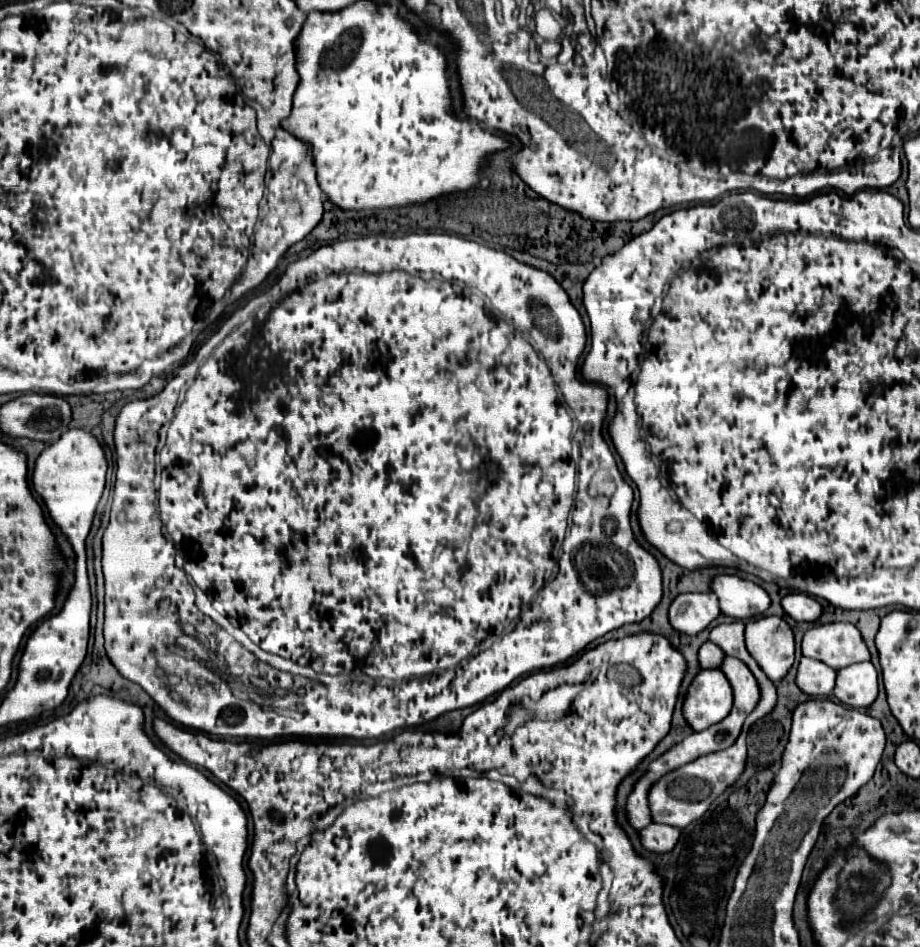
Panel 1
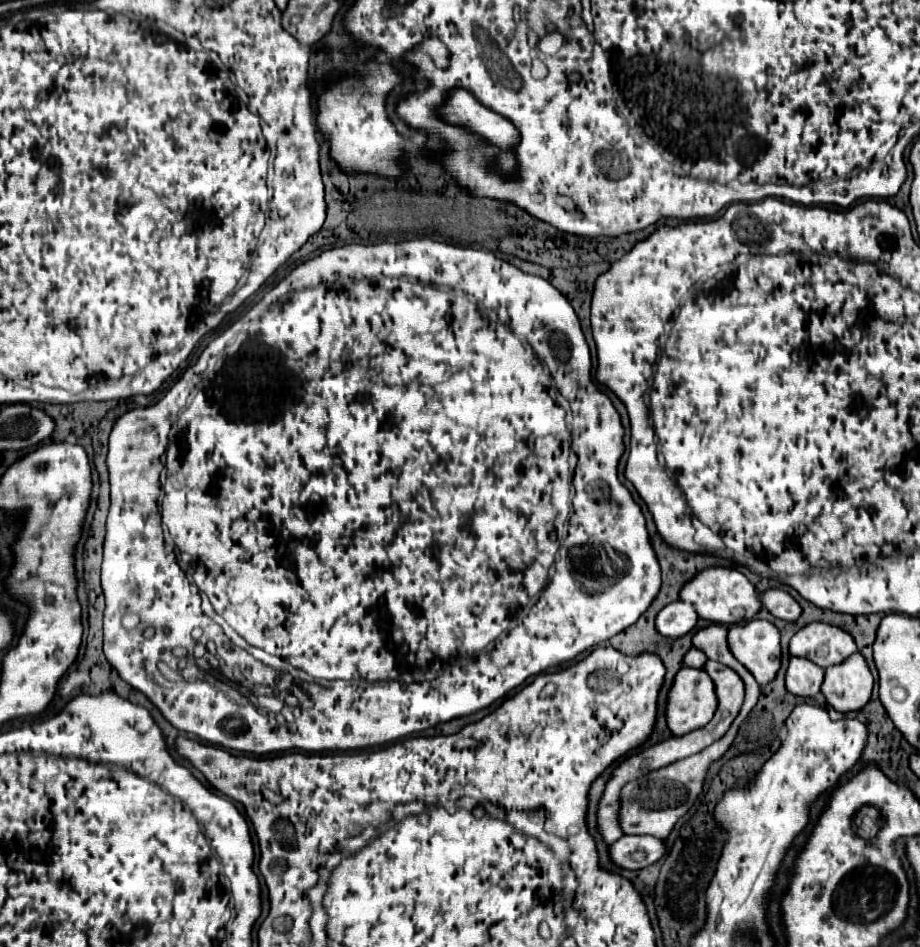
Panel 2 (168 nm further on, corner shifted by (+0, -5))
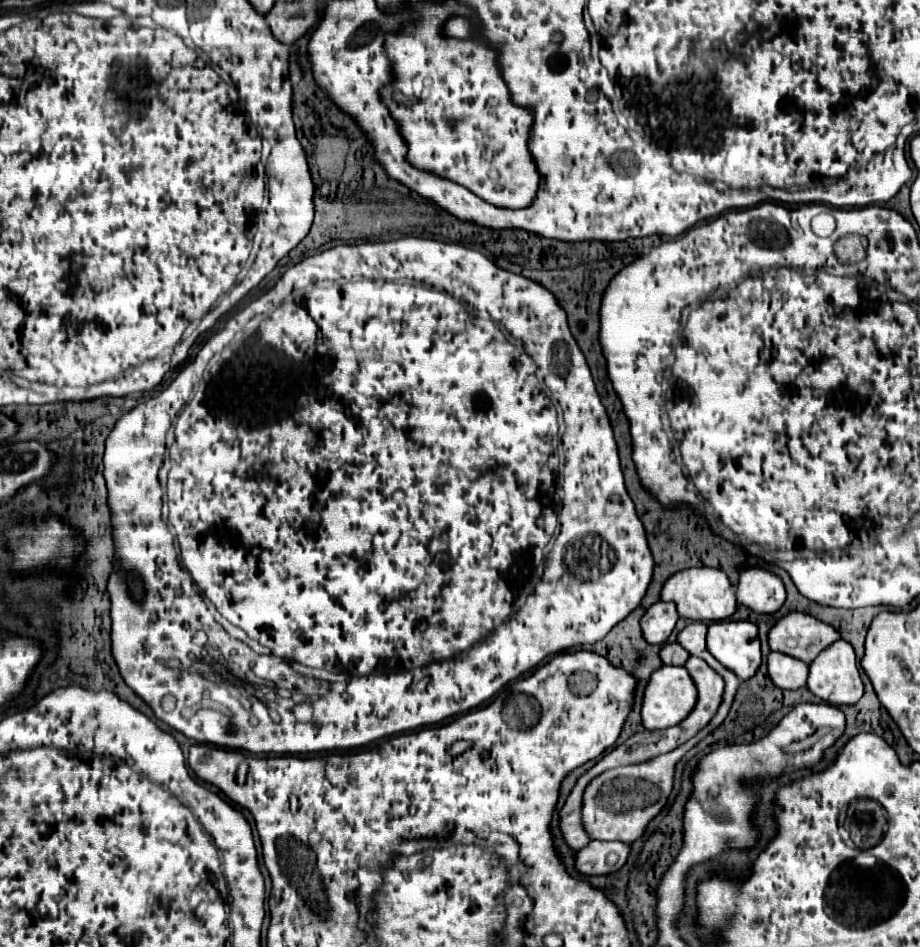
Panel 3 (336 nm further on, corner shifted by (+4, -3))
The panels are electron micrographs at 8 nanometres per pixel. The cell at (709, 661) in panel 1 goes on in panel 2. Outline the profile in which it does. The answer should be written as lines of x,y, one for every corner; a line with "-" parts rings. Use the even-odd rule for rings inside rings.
692,647
686,655
684,655
684,665
694,667
694,669
702,669
706,665
706,655
702,655
702,651
698,651
696,647

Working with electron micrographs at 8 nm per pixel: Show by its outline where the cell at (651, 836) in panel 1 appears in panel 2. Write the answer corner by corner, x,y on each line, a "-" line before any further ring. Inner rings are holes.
624,835
610,845
610,857
624,869
644,869
666,855
666,841
652,835

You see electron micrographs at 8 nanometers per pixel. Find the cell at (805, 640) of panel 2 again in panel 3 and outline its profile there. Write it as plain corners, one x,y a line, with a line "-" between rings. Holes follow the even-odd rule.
790,611
780,617
768,631
768,645
772,651
788,653
804,663
814,661
814,657
836,639
840,639
840,635
834,627
800,611

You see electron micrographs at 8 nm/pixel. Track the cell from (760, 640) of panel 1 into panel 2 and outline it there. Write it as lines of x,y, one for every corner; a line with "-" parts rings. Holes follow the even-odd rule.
752,619
744,625
734,625
728,629
728,643
734,657
754,675
760,685
768,685
782,661
780,631
774,623
764,619

